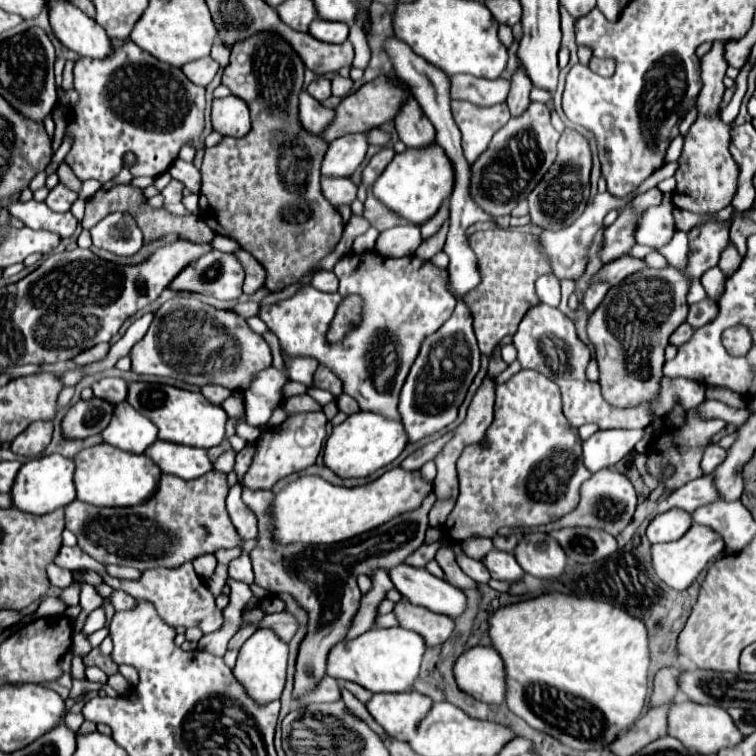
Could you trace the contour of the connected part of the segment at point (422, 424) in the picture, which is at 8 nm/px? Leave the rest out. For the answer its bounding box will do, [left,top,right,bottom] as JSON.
[399,300,479,442]

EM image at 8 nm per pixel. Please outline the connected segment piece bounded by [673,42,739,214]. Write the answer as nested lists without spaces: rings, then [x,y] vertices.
[[[713,42],[713,48],[701,58],[701,82],[703,88],[699,92],[697,100],[697,120],[689,128],[689,132],[683,136],[683,150],[677,160],[679,168],[675,172],[677,188],[673,192],[673,204],[681,210],[691,210],[691,212],[701,212],[701,214],[713,214],[725,206],[735,196],[735,186],[737,186],[737,164],[729,154],[729,144],[731,144],[731,126],[719,120],[719,102],[725,92],[723,86],[723,76],[727,70],[727,62],[723,58],[723,46],[725,42]]]

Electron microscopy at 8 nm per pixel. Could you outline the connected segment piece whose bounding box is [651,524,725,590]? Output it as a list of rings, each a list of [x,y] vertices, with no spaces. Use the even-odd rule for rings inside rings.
[[[693,524],[683,538],[675,540],[675,542],[667,542],[667,544],[653,544],[653,548],[651,548],[653,568],[655,568],[655,574],[667,586],[671,586],[675,590],[685,590],[699,576],[699,572],[707,566],[707,562],[713,560],[715,554],[719,554],[723,550],[725,550],[725,542],[723,542],[723,538],[719,538],[719,534],[715,534],[715,530],[709,530],[709,526]]]

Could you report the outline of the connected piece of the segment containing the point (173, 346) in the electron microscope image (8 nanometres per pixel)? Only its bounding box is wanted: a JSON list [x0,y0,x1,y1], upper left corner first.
[131,296,271,392]

